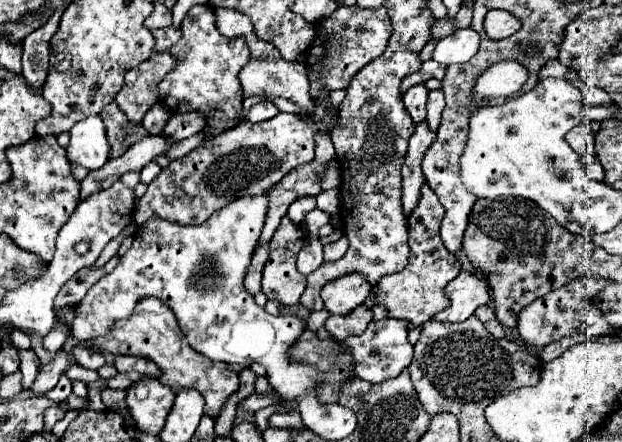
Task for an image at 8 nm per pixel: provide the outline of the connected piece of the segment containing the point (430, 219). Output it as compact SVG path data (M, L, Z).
M424 185L424 195L420 197L420 203L412 217L408 219L408 243L410 243L410 261L408 267L400 273L386 275L380 279L380 285L374 289L374 297L378 305L386 305L388 317L406 319L410 321L410 327L424 325L430 321L438 311L444 311L450 305L450 299L444 293L444 287L460 273L462 265L456 259L454 253L450 253L438 233L438 227L444 217L444 207L440 207L440 201L436 199L436 193Z

